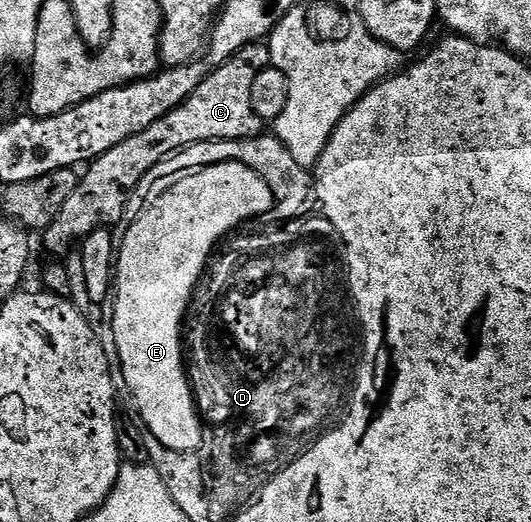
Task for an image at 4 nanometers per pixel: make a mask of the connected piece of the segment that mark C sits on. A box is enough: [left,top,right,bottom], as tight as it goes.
[43,45,270,256]

